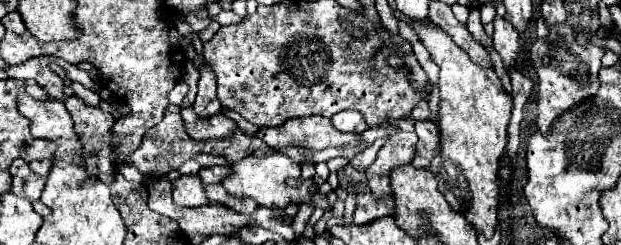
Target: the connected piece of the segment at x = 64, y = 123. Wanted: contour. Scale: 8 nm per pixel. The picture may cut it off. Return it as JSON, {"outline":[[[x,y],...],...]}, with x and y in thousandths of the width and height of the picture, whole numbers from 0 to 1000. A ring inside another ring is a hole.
{"outline":[[[45,380],[29,388],[29,453],[48,486],[48,527],[55,559],[64,567],[93,567],[93,559],[122,559],[116,527],[113,461],[103,445],[97,404],[61,412]]]}

